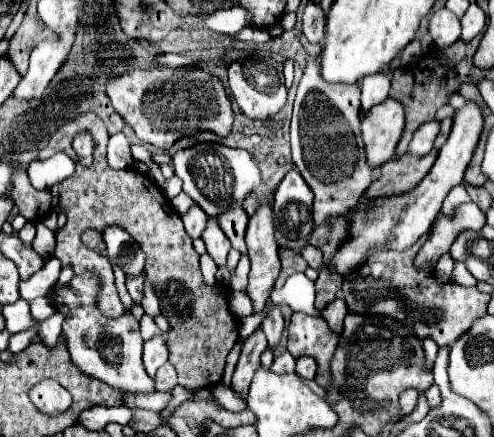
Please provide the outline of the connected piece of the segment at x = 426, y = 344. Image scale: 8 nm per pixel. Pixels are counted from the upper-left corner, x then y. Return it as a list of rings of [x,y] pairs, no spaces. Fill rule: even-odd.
[[[427,338],[427,340],[423,340],[423,348],[425,348],[425,366],[427,366],[427,370],[431,370],[439,346],[431,338]]]

